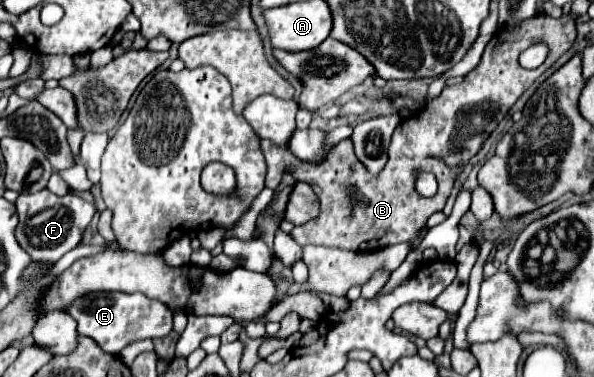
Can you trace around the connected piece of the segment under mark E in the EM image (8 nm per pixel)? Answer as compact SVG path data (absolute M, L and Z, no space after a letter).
M90 292L74 300L66 312L78 322L78 334L96 340L96 344L108 354L120 354L120 350L136 340L160 338L172 330L172 310L144 294L124 292Z

